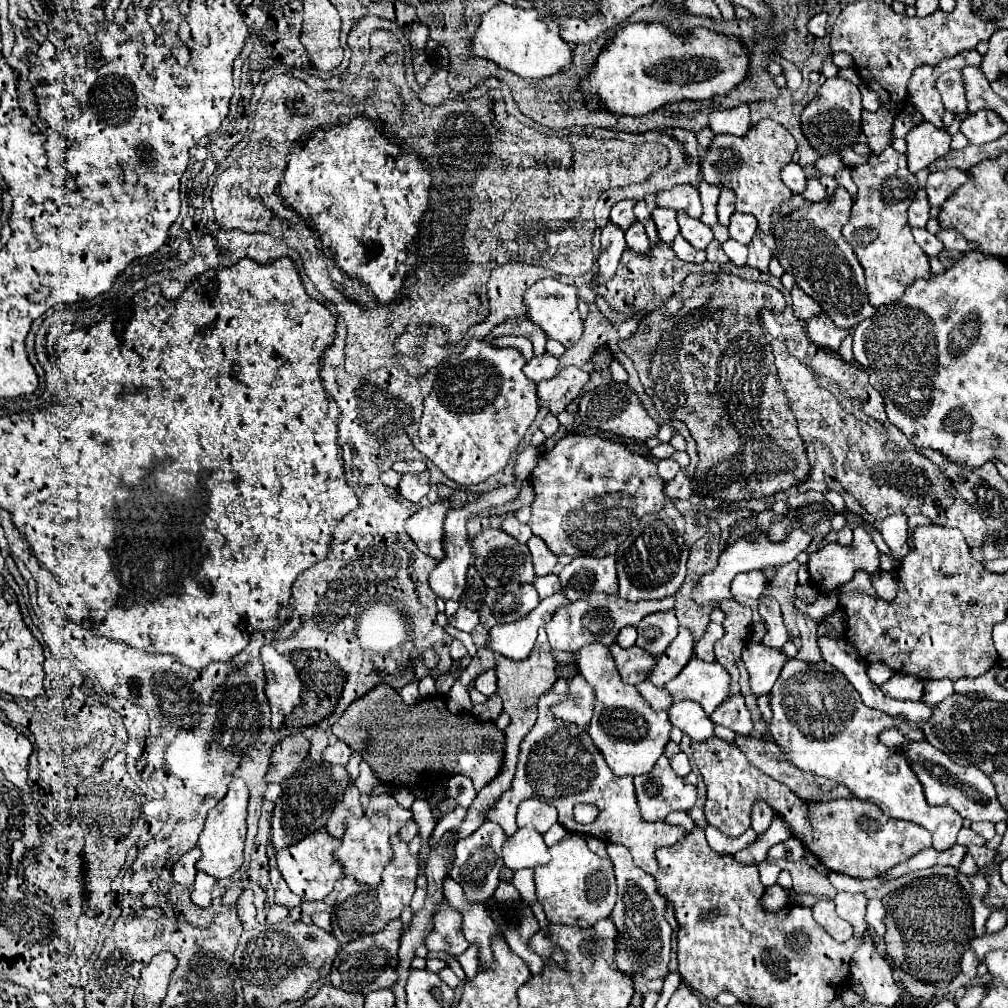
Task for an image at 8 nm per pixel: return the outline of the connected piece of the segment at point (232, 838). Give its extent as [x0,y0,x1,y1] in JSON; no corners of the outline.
[195,778,249,878]

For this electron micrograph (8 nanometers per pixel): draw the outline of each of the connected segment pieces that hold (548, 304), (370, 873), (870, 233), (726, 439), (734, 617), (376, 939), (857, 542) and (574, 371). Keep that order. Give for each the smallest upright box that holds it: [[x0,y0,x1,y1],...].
[[525,278,583,348],[335,816,391,886],[843,148,931,308],[619,272,809,502],[715,600,751,694],[331,920,401,996],[807,526,879,592],[537,366,589,416]]

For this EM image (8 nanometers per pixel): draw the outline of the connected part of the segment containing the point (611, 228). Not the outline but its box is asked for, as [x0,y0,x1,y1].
[599,222,625,274]

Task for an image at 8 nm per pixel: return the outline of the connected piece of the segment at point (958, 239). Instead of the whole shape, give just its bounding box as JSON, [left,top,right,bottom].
[937,230,977,252]

